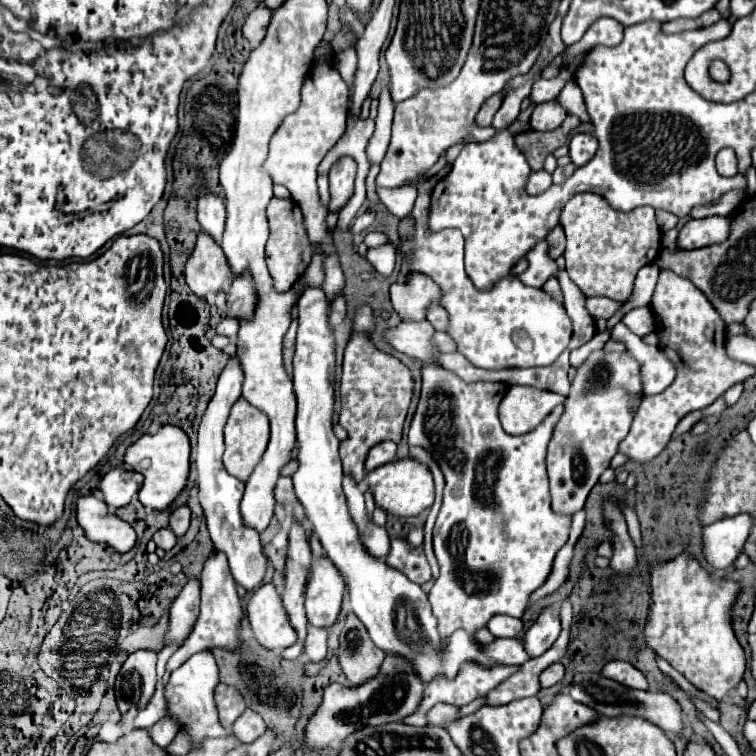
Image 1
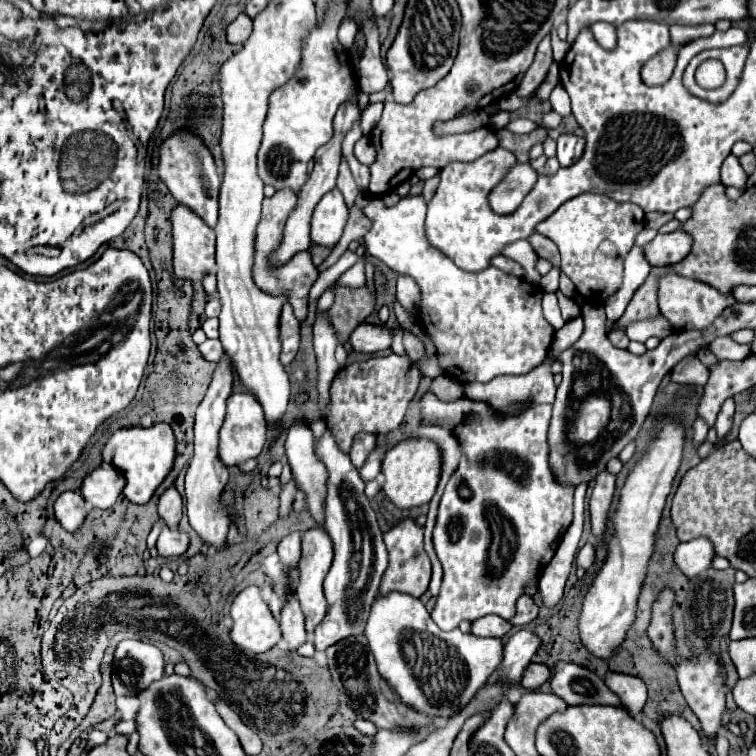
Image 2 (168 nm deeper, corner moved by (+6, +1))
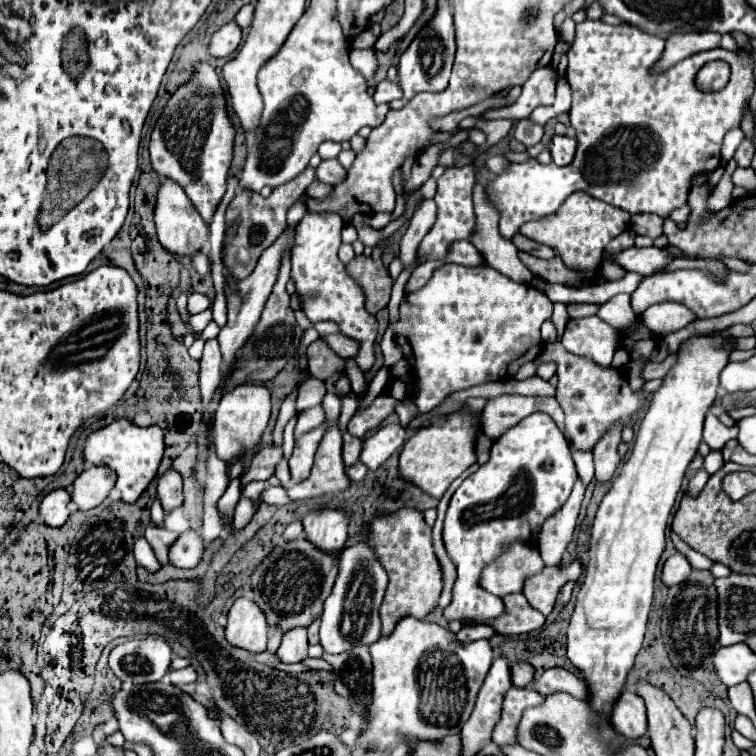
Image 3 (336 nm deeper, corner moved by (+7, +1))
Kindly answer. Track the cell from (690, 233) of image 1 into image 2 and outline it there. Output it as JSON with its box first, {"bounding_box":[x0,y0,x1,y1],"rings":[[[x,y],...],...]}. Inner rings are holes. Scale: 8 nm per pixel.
{"bounding_box":[644,228,692,266],"rings":[[[678,228],[670,234],[658,234],[650,244],[644,246],[644,254],[652,266],[666,266],[686,258],[690,248],[692,238],[682,228]]]}

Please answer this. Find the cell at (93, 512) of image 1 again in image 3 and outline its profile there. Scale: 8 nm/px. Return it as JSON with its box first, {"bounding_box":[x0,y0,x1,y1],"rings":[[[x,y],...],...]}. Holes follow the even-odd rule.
{"bounding_box":[39,488,69,528],"rings":[[[59,488],[59,490],[51,490],[43,500],[41,500],[41,506],[39,506],[39,512],[45,520],[47,526],[53,526],[53,528],[59,528],[67,522],[69,518],[69,492]]]}

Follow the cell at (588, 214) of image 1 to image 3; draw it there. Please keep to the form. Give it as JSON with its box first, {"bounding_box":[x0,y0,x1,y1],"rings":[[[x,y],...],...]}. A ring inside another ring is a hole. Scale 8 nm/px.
{"bounding_box":[519,192,631,270],"rings":[[[575,192],[565,200],[563,206],[559,206],[555,214],[523,224],[519,232],[539,244],[549,244],[569,268],[599,270],[603,248],[609,244],[609,240],[613,240],[615,236],[629,228],[629,218],[631,216],[621,208],[603,204],[601,200],[591,198],[587,192]]]}

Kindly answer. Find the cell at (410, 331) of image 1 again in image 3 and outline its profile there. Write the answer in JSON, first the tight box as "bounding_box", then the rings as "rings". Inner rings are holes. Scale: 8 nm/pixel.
{"bounding_box":[321,332,357,360],"rings":[[[339,332],[337,334],[327,334],[327,336],[321,336],[327,344],[329,344],[329,348],[339,356],[339,358],[343,358],[343,360],[349,360],[349,358],[353,358],[355,354],[357,354],[357,344],[355,344],[355,340],[351,340],[351,338],[347,338],[347,336],[341,336]]]}

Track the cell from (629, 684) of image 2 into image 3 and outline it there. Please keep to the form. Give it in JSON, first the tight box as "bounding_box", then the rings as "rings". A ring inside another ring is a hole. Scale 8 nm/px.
{"bounding_box":[613,690,647,740],"rings":[[[625,690],[613,710],[613,728],[627,740],[637,740],[647,734],[647,716],[643,700]]]}

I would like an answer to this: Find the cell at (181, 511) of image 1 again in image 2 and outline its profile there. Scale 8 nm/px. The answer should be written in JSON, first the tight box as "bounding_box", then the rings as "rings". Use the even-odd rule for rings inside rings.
{"bounding_box":[158,486,184,528],"rings":[[[174,486],[168,488],[160,496],[158,514],[166,522],[168,528],[178,528],[178,524],[180,524],[180,520],[184,516],[184,504],[182,504],[182,498],[180,498],[180,494],[178,494],[178,490]]]}

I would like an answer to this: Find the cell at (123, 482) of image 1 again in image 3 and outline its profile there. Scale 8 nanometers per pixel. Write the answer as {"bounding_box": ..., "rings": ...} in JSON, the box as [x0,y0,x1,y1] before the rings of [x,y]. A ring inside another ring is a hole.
{"bounding_box":[71,466,115,510],"rings":[[[89,466],[73,482],[71,502],[75,510],[91,510],[99,506],[115,484],[115,472],[107,466]]]}

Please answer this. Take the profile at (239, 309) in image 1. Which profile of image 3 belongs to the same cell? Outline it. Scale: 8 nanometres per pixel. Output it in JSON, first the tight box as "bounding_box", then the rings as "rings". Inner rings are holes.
{"bounding_box":[189,308,211,334],"rings":[[[207,308],[205,312],[199,312],[199,314],[191,316],[191,320],[189,320],[189,332],[191,334],[201,334],[209,322],[211,322],[211,310]]]}

